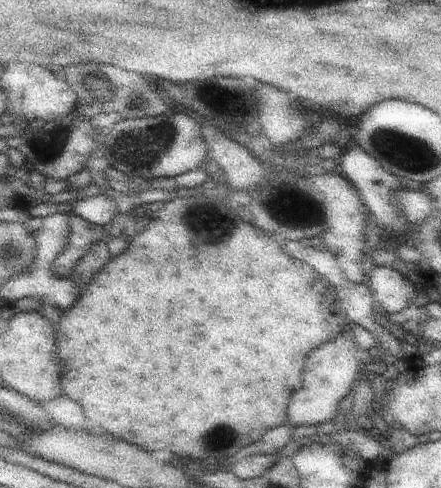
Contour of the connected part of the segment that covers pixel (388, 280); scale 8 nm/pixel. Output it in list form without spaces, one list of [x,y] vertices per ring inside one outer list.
[[[375,265],[370,275],[369,287],[385,314],[398,314],[413,304],[418,285],[406,279],[402,273],[390,267]]]

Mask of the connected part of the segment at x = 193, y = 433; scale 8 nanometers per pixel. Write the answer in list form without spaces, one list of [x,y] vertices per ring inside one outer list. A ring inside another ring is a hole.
[[[216,188],[215,190],[216,198],[178,198],[178,200],[174,200],[174,202],[168,202],[168,204],[158,212],[158,216],[148,224],[148,228],[144,228],[144,230],[140,231],[134,237],[124,253],[114,257],[108,264],[100,269],[100,272],[92,279],[90,286],[87,286],[87,289],[79,295],[77,301],[61,316],[61,321],[56,326],[56,344],[61,362],[60,380],[63,394],[78,403],[78,406],[82,409],[87,420],[94,420],[96,424],[104,426],[104,428],[116,438],[144,447],[151,452],[163,451],[168,455],[176,454],[176,456],[182,456],[182,458],[193,459],[195,461],[202,462],[206,460],[222,464],[225,459],[232,458],[233,455],[238,451],[241,451],[245,446],[258,442],[258,440],[273,428],[288,422],[287,408],[290,397],[294,392],[303,387],[304,368],[307,365],[310,353],[319,346],[322,346],[325,342],[334,340],[341,334],[343,328],[352,321],[349,320],[344,309],[340,306],[337,299],[337,292],[334,290],[332,283],[323,274],[319,273],[315,268],[312,268],[307,262],[294,258],[294,255],[288,254],[288,252],[286,252],[286,250],[284,250],[268,232],[264,232],[262,228],[258,228],[249,218],[248,222],[242,220],[242,218],[238,216],[236,210],[228,208],[228,204],[226,204],[222,198],[218,198],[218,190],[225,189]]]

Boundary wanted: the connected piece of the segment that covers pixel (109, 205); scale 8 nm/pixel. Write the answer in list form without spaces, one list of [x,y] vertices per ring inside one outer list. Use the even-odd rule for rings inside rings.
[[[111,194],[79,199],[73,205],[72,212],[101,227],[109,225],[119,213]]]

